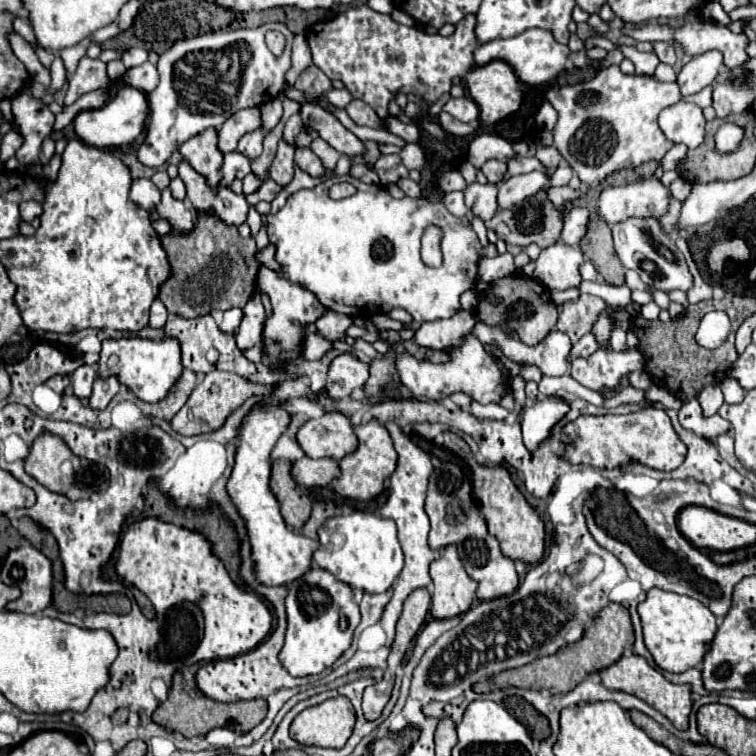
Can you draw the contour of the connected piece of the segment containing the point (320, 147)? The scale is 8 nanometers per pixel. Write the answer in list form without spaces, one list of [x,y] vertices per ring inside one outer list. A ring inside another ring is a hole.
[[[313,139],[311,145],[309,145],[309,149],[323,161],[323,165],[325,165],[329,171],[335,169],[335,165],[337,165],[337,161],[339,161],[339,153],[337,153],[327,141],[323,141],[323,139]]]

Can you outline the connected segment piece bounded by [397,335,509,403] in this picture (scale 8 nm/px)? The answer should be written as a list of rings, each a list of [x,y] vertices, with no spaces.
[[[469,335],[461,347],[451,351],[451,361],[439,365],[429,361],[417,361],[405,349],[399,349],[397,375],[401,385],[405,385],[417,399],[429,399],[429,401],[443,401],[449,395],[463,391],[479,403],[491,403],[491,401],[499,401],[499,397],[509,389],[507,377],[497,369],[495,361],[483,349],[483,343],[475,335]]]

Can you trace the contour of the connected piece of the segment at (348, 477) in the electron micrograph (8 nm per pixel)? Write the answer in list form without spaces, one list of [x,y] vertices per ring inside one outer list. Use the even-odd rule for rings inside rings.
[[[369,421],[365,425],[357,425],[355,427],[355,435],[359,437],[359,447],[355,453],[343,457],[339,461],[341,467],[341,477],[335,479],[331,483],[331,487],[347,497],[347,499],[355,499],[355,501],[369,501],[373,497],[377,497],[383,487],[385,487],[385,479],[389,479],[395,469],[397,469],[397,453],[393,449],[393,441],[389,431],[379,423],[379,421]]]

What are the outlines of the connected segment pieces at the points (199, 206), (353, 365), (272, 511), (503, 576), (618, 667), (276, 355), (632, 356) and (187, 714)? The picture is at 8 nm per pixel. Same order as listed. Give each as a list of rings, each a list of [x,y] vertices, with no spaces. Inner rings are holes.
[[[187,161],[179,163],[179,177],[187,187],[187,199],[197,213],[215,213],[225,225],[241,225],[247,217],[249,203],[227,187],[211,187],[207,179],[191,169]]]
[[[341,353],[337,355],[327,373],[327,397],[329,399],[343,399],[349,397],[353,389],[363,387],[369,377],[369,365],[359,361],[351,353]]]
[[[259,405],[245,419],[239,433],[239,447],[235,455],[235,467],[227,483],[227,493],[243,515],[251,545],[253,545],[253,561],[257,579],[265,585],[283,585],[299,579],[303,573],[311,569],[313,551],[319,547],[317,541],[289,529],[279,513],[279,503],[269,489],[269,473],[271,473],[271,451],[277,439],[285,433],[289,425],[289,411],[285,405]]]
[[[443,463],[443,467],[433,471],[429,479],[425,513],[431,521],[429,547],[441,549],[447,545],[457,545],[459,559],[465,571],[473,581],[477,581],[477,591],[475,591],[477,599],[491,601],[495,597],[511,595],[517,589],[519,579],[515,573],[515,565],[511,559],[501,555],[499,541],[493,535],[489,535],[485,519],[481,517],[479,507],[475,505],[475,499],[473,499],[471,481],[455,463]]]
[[[631,655],[631,657],[621,657],[615,665],[603,669],[601,673],[601,681],[607,689],[615,689],[615,691],[623,691],[629,695],[635,695],[643,701],[647,701],[651,707],[655,707],[657,711],[661,711],[677,729],[687,729],[689,727],[689,713],[691,713],[691,687],[689,685],[675,685],[671,681],[667,681],[661,671],[653,669],[643,657],[639,655]]]
[[[267,267],[259,269],[257,285],[261,291],[265,291],[271,297],[271,305],[273,305],[271,317],[267,317],[263,323],[263,341],[261,341],[263,357],[275,363],[277,367],[281,367],[281,371],[285,371],[285,365],[295,363],[303,353],[303,337],[307,325],[315,323],[327,309],[319,303],[319,299],[311,291],[291,283],[289,279],[285,279],[283,275]]]
[[[610,347],[595,351],[587,359],[575,359],[571,363],[571,377],[597,393],[605,389],[620,391],[621,378],[626,373],[643,370],[644,366],[644,357],[637,349],[621,353]]]
[[[197,665],[183,667],[175,673],[167,701],[161,703],[153,713],[155,723],[171,731],[179,731],[183,737],[193,737],[193,735],[207,735],[211,729],[217,729],[217,727],[225,727],[237,733],[249,733],[257,723],[265,719],[267,715],[265,699],[251,699],[251,701],[237,701],[237,703],[213,701],[207,695],[203,695],[195,685],[195,673],[197,673]]]

